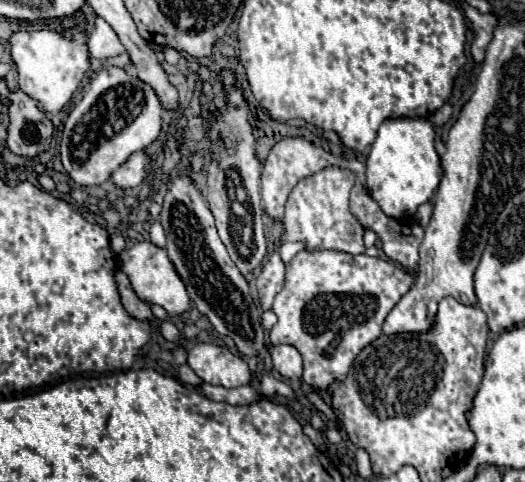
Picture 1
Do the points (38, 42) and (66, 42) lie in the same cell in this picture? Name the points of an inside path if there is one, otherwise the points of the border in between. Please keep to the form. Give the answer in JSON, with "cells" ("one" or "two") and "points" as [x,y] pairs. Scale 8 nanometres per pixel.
{"cells":"one","points":[[52,42]]}

